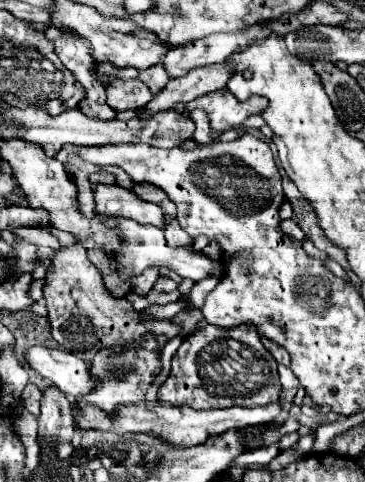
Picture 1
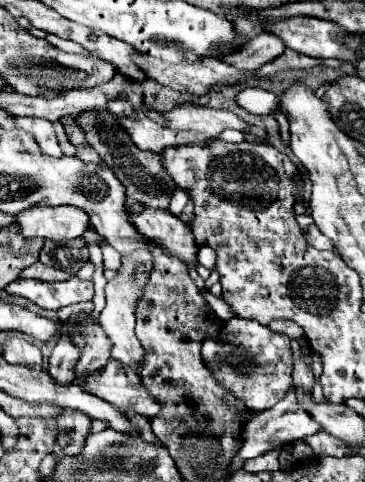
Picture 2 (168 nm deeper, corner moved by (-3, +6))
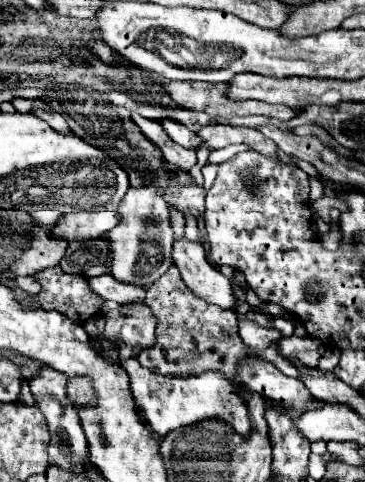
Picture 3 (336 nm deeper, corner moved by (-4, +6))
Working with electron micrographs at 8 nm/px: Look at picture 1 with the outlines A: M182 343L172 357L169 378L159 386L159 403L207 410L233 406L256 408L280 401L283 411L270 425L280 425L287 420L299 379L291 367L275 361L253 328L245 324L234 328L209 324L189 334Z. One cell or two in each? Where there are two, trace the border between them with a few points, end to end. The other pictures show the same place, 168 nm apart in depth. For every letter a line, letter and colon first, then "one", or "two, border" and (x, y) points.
A: two, border (278, 364), (277, 373), (281, 387), (280, 400)

